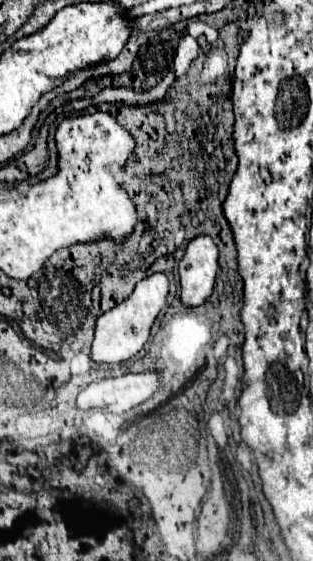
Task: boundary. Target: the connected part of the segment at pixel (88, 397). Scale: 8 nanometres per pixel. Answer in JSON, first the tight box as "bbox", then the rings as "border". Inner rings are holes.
{"bbox":[77,371,161,413],"border":[[[155,371],[127,373],[115,379],[101,379],[83,389],[77,397],[79,409],[101,407],[111,413],[127,413],[151,399],[161,389],[161,377]]]}

